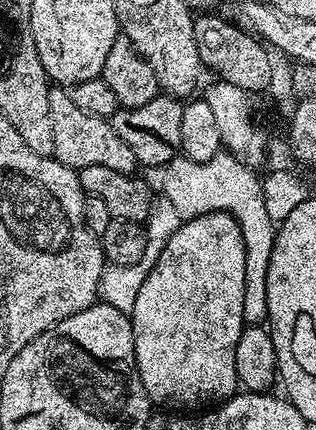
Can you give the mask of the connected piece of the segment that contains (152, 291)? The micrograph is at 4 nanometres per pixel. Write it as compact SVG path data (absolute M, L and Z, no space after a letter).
M215 210L181 221L178 232L162 243L154 268L142 280L142 288L138 288L138 300L134 300L130 315L136 367L157 407L172 412L200 412L213 404L227 402L238 393L234 348L238 348L238 336L242 336L246 325L242 312L245 300L246 244L234 216L227 210Z

